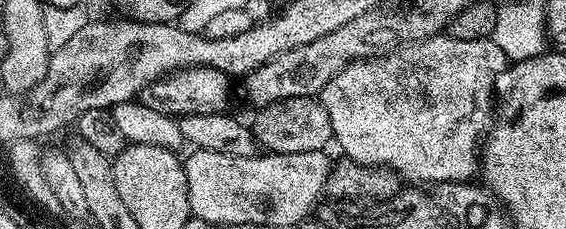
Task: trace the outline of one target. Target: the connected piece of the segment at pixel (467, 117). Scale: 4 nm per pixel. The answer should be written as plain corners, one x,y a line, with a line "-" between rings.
439,35
417,43
406,43
393,51
383,52
376,57
367,57
364,61
354,61
340,75
333,77
322,88
320,100
324,111
328,111
328,119
332,119
334,141
343,149
349,160
361,165
372,165
383,169
390,169
397,173
403,182
414,187
433,187
442,185
445,181
469,182
470,177
480,169
480,142
485,138
491,124
492,114
496,109
496,90
500,85
500,78
508,68
507,57
491,39
478,38
475,41
460,39
451,35

